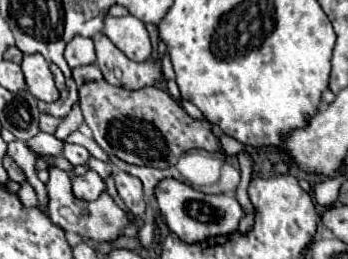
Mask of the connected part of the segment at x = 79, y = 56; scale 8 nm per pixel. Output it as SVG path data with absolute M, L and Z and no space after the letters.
M76 35L68 45L66 45L66 53L64 53L68 65L80 67L80 65L92 65L96 63L96 53L94 53L94 41L90 37L80 37Z

